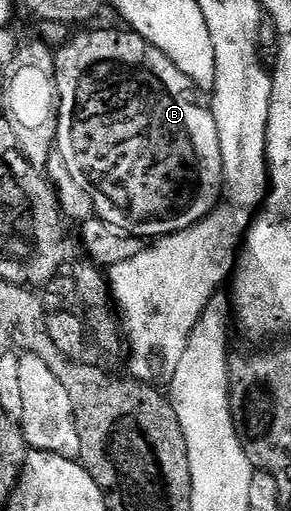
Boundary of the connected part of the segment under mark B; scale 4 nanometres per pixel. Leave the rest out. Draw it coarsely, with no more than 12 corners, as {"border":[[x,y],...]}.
{"border":[[142,35],[56,52],[56,150],[142,241],[223,199],[219,129]]}

